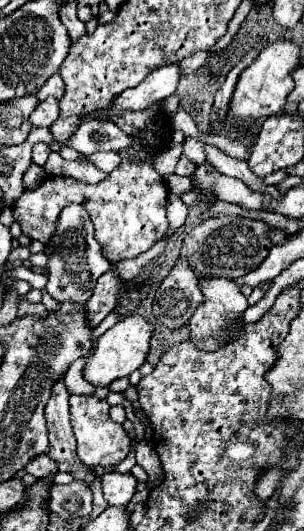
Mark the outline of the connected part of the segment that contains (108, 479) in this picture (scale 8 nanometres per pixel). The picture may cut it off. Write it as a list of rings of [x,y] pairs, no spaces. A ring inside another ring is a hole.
[[[105,473],[103,477],[103,493],[105,493],[105,501],[109,505],[117,505],[117,507],[125,507],[131,497],[135,495],[137,489],[137,481],[131,473]]]

